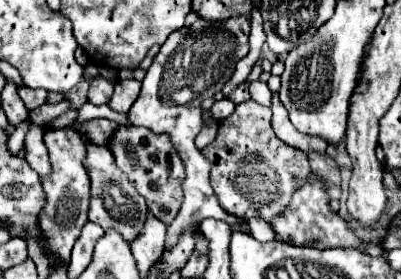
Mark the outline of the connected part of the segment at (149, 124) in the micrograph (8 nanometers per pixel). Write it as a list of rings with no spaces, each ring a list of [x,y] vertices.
[[[232,17],[228,21],[198,21],[196,35],[190,33],[188,27],[182,27],[174,31],[168,41],[162,45],[160,53],[154,57],[154,63],[150,65],[144,81],[142,91],[138,95],[138,101],[132,105],[128,113],[128,121],[134,127],[146,127],[154,133],[166,133],[170,137],[170,143],[174,149],[178,149],[178,155],[182,157],[186,177],[184,177],[184,203],[174,219],[172,225],[168,225],[166,235],[166,247],[172,247],[180,233],[188,227],[198,227],[202,219],[214,217],[222,219],[228,225],[242,223],[242,219],[236,219],[234,215],[226,213],[218,199],[214,197],[214,191],[210,187],[210,163],[202,155],[202,151],[196,147],[194,139],[198,131],[202,129],[202,117],[200,117],[200,103],[208,97],[212,97],[216,91],[224,87],[224,83],[232,77],[234,65],[246,57],[250,51],[248,45],[248,33],[250,33],[250,19]]]

